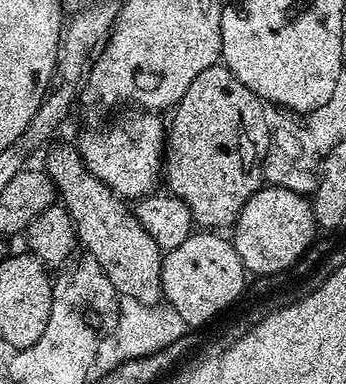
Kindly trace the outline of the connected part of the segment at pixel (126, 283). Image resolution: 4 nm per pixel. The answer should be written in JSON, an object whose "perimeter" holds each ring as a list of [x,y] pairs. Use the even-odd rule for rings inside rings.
{"perimeter":[[[92,172],[80,189],[59,190],[58,197],[69,213],[67,216],[73,224],[79,244],[84,245],[85,252],[99,263],[117,294],[150,306],[159,304],[163,296],[161,269],[164,253],[129,206],[127,209],[127,204]]]}

